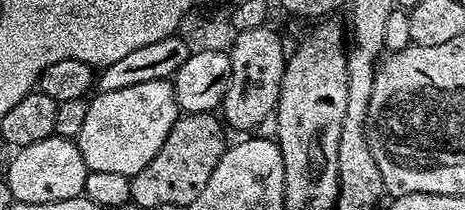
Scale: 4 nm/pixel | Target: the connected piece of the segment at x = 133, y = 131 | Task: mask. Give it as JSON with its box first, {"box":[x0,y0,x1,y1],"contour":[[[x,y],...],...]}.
{"box":[74,78,182,179],"contour":[[[167,78],[149,80],[146,84],[121,88],[119,92],[97,93],[88,102],[82,132],[78,132],[74,141],[89,170],[119,172],[131,179],[142,172],[142,168],[146,168],[146,164],[150,164],[154,156],[158,156],[158,148],[166,144],[170,128],[174,128],[181,116],[182,111],[176,103],[171,81]]]}

